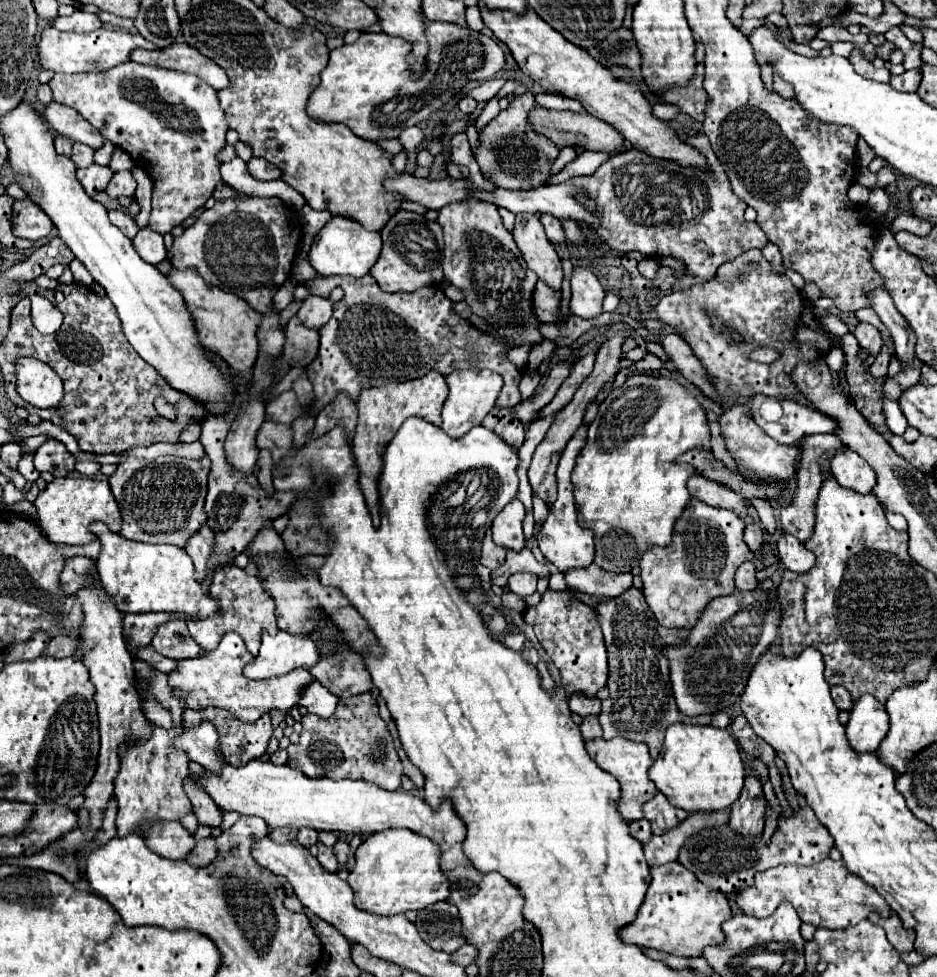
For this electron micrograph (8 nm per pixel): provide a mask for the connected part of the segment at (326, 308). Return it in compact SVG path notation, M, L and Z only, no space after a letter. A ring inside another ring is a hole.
M342 289L333 290L330 298L320 298L320 296L308 296L306 300L302 300L302 306L298 310L298 318L306 328L322 328L330 316L333 314L332 305L342 297Z

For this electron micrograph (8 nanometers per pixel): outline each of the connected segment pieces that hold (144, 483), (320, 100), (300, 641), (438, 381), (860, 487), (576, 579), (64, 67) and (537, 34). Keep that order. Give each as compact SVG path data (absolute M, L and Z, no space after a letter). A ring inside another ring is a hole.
M160 456L156 460L128 458L118 464L108 482L124 518L120 534L128 540L174 544L184 548L198 528L202 528L208 520L204 512L208 472L208 456L202 456L200 460L180 456Z
M426 22L426 68L414 78L408 64L412 44L386 32L364 32L354 44L330 52L330 62L322 70L320 86L310 94L308 112L322 122L342 122L364 140L398 138L410 126L442 110L462 88L474 80L492 80L506 64L502 48L490 36L460 24Z
M282 630L276 636L270 636L268 632L264 632L260 652L254 658L254 662L244 668L244 676L250 680L268 680L270 676L284 676L296 668L312 668L318 658L320 658L320 654L318 654L316 642L312 638L296 636L296 634L282 632Z
M428 372L422 378L416 380L406 380L406 382L396 382L396 384L386 384L384 388L366 388L364 392L360 392L360 398L356 402L358 406L358 426L356 426L356 434L352 440L352 454L356 458L356 464L360 468L360 488L364 492L368 510L372 512L372 518L378 518L378 490L376 490L376 482L382 470L382 452L384 452L384 444L392 438L392 434L396 434L396 430L400 428L400 424L408 418L408 416L418 416L424 418L436 426L442 424L440 418L440 410L442 404L448 396L448 384L446 378L442 374L436 372Z
M854 450L838 452L830 462L830 472L840 486L852 488L858 494L870 494L876 486L876 474L872 466Z
M590 564L588 568L572 568L564 572L564 578L568 588L578 588L580 592L604 598L616 598L632 586L632 574L604 572L596 564Z
M46 28L42 32L42 38L38 42L40 52L40 64L46 70L52 72L64 72L64 74L80 74L80 72L106 72L108 68L114 68L116 64L128 62L130 52L136 48L154 50L156 46L148 40L144 40L140 34L130 34L126 30L94 30L88 34L76 34L76 32L58 32L54 28Z
M478 2L478 8L484 24L494 32L498 40L502 40L510 48L520 70L528 74L532 80L536 80L544 90L582 102L588 114L612 124L634 148L650 156L676 160L682 166L706 164L704 156L700 156L696 150L692 150L692 146L684 144L678 136L674 136L674 130L664 120L652 116L650 102L644 98L640 86L616 80L610 70L598 64L586 50L568 42L560 32L556 32L550 24L546 24L536 12L532 12L532 8L524 16L516 16L508 10L490 12L484 8L482 2Z

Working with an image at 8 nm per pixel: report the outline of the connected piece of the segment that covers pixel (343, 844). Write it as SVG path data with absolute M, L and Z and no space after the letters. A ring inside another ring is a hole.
M338 840L338 844L334 846L334 854L338 858L340 864L346 864L350 858L352 858L352 850L350 850L350 844L346 840Z

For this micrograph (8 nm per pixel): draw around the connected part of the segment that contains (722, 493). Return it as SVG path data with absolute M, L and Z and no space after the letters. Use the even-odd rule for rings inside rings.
M696 474L688 480L688 490L690 490L692 498L698 498L708 506L732 510L732 512L740 514L742 518L746 518L750 512L750 506L746 504L746 500L740 494L736 494L728 486L714 482L714 480L708 480L700 474Z

